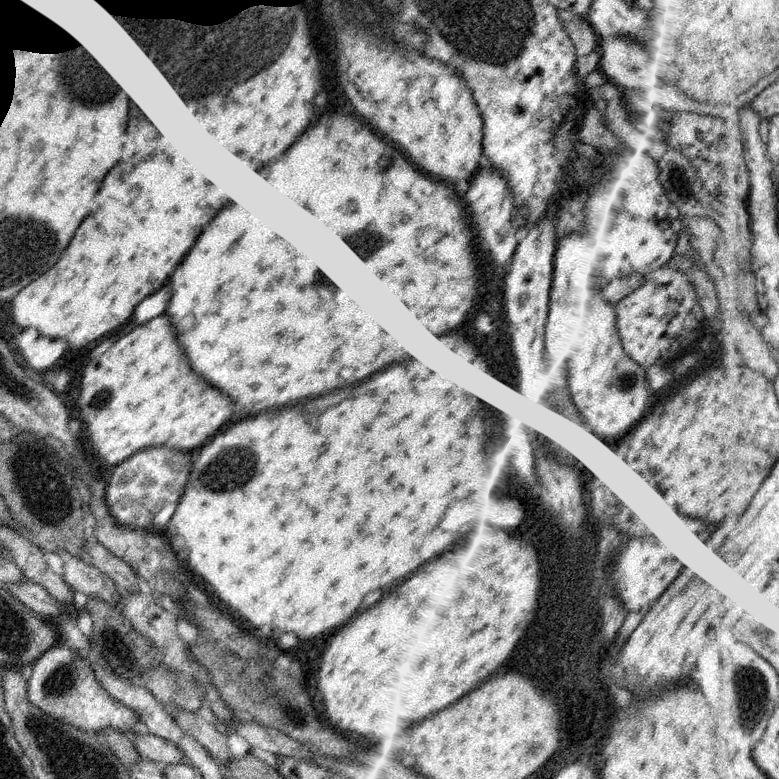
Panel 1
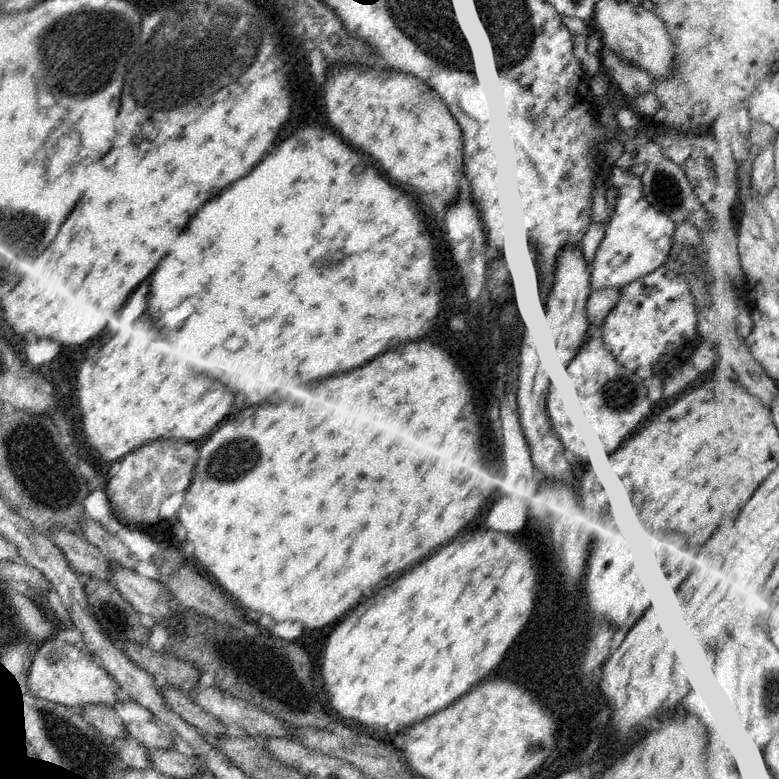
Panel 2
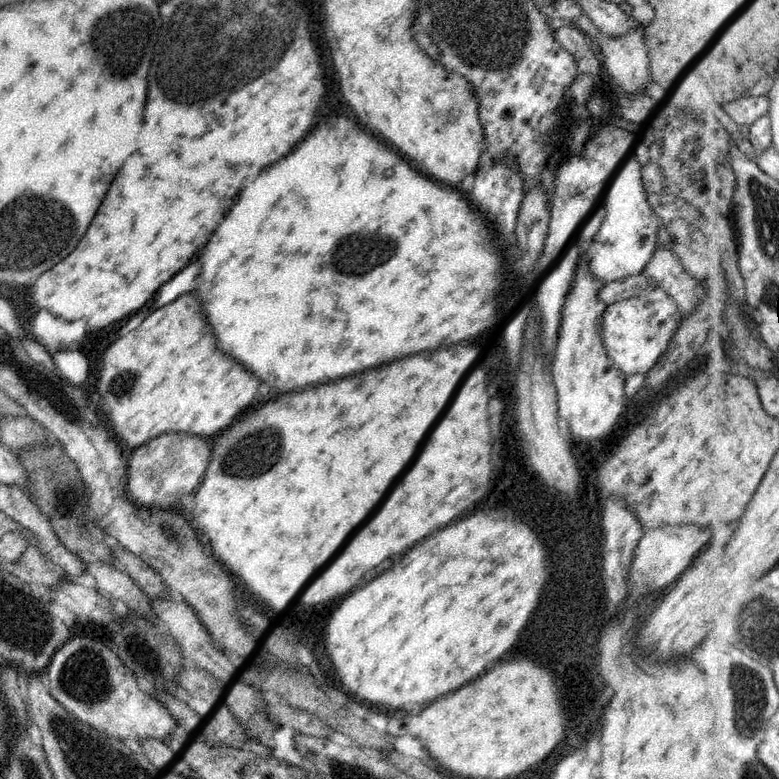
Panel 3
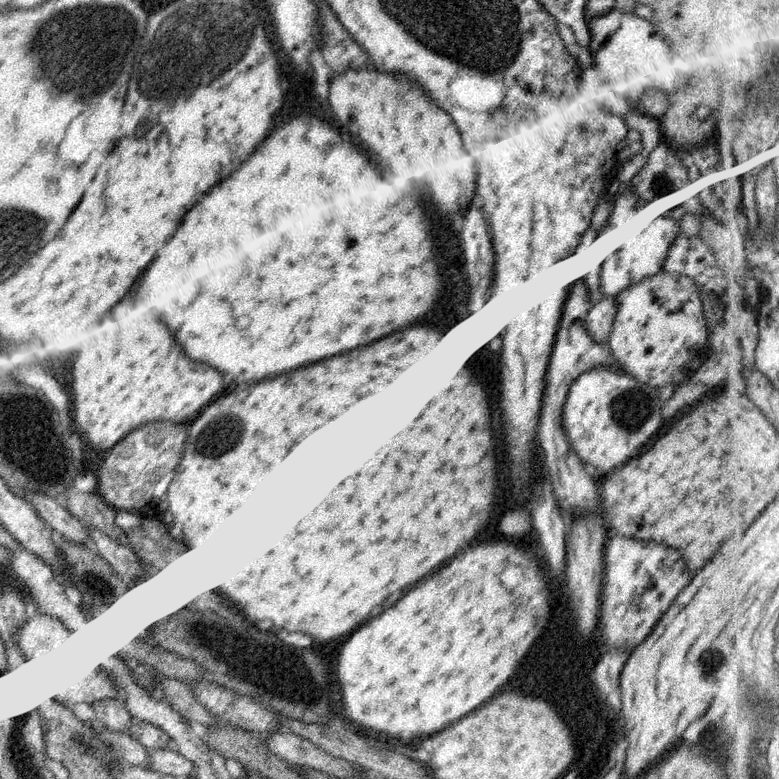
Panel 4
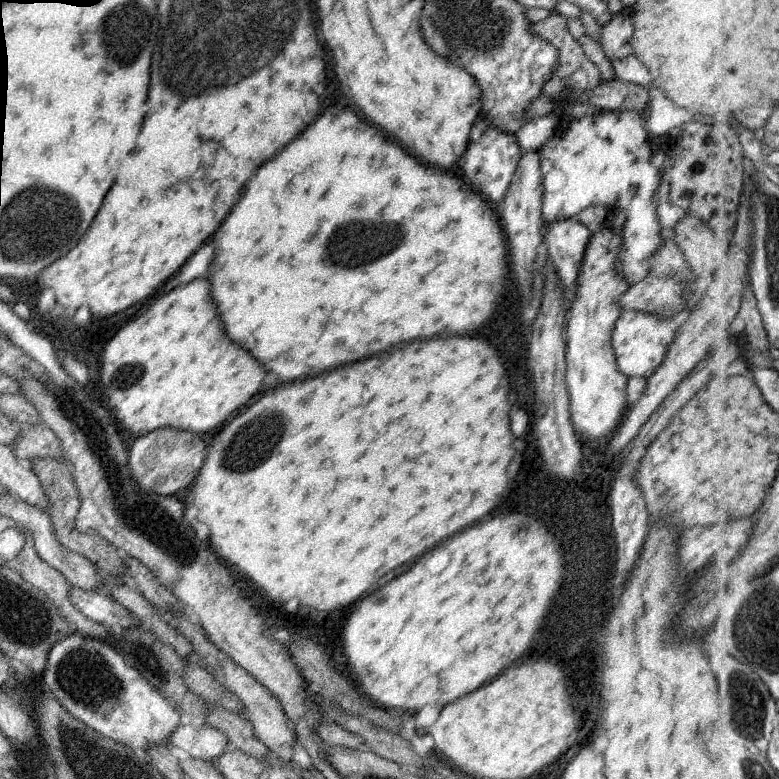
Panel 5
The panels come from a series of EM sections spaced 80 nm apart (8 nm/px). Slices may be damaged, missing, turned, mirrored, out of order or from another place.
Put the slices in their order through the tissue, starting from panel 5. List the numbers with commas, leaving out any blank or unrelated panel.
5, 3, 1, 2, 4

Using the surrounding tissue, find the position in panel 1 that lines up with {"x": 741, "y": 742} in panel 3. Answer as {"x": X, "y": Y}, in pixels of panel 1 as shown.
{"x": 742, "y": 743}

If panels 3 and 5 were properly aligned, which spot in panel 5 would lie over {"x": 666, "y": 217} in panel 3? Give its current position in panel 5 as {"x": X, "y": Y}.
{"x": 676, "y": 225}

